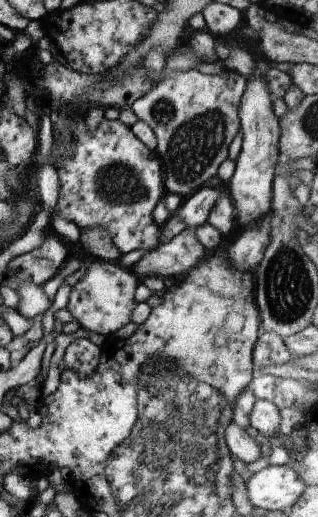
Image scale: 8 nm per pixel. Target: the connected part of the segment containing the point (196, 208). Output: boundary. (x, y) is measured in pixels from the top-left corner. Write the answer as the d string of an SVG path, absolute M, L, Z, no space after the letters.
M211 185L201 187L190 197L183 198L182 205L179 207L177 215L180 215L181 218L185 220L187 224L186 227L197 228L207 222L211 209L222 194L226 193Z

